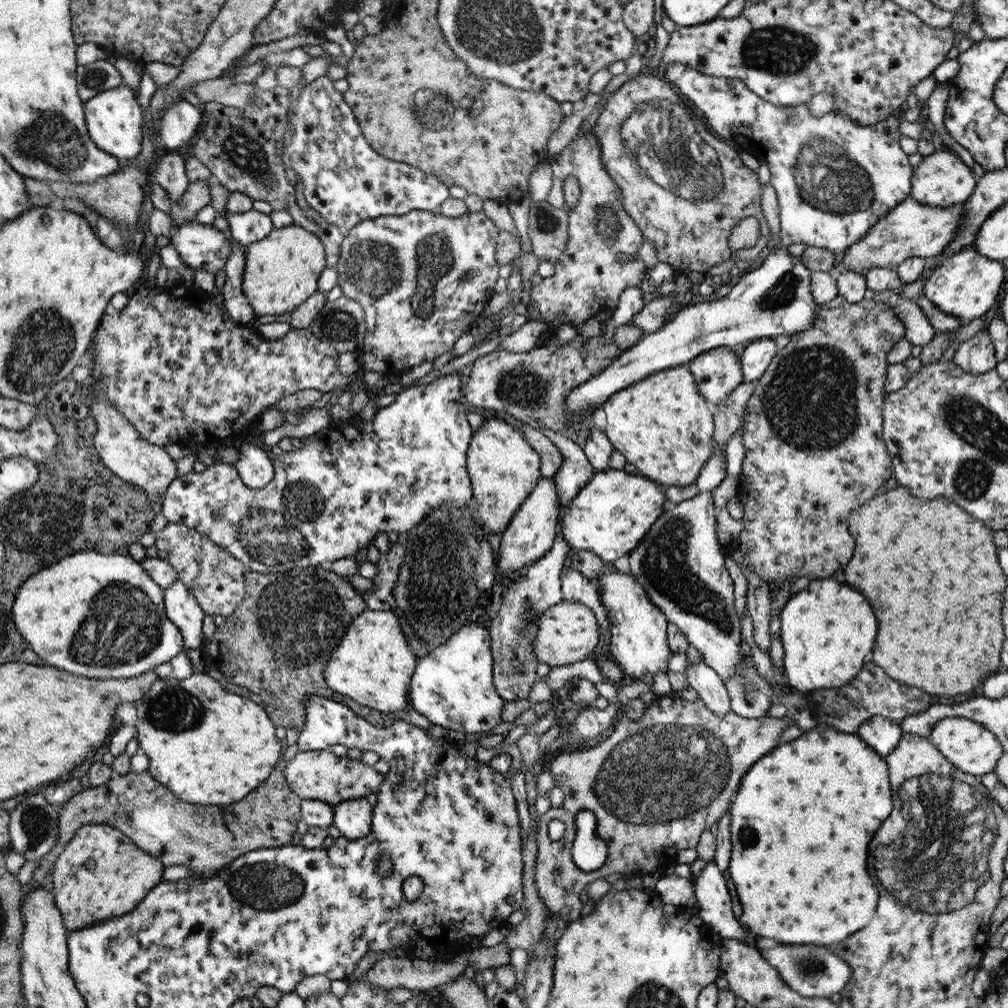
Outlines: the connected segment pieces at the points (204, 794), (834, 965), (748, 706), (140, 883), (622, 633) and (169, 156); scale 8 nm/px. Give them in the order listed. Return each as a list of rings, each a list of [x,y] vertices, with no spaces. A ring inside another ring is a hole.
[[[206,672],[194,673],[186,679],[176,679],[173,677],[167,677],[166,679],[158,679],[156,683],[150,687],[150,690],[146,692],[141,699],[136,702],[137,720],[135,723],[137,731],[137,739],[141,748],[148,759],[150,759],[149,768],[146,771],[147,775],[151,775],[158,786],[170,789],[177,797],[180,797],[182,801],[192,805],[202,806],[224,806],[232,805],[240,800],[245,799],[249,792],[252,792],[256,787],[261,786],[262,783],[269,779],[272,775],[274,764],[278,762],[280,758],[280,752],[284,746],[280,746],[280,742],[276,740],[274,736],[274,726],[272,722],[268,720],[266,712],[262,710],[262,707],[254,701],[242,697],[236,693],[225,690],[216,678],[212,678],[210,674]]]
[[[776,946],[768,950],[761,948],[760,951],[766,962],[778,971],[787,986],[806,998],[830,999],[832,994],[838,994],[850,980],[850,965],[840,960],[840,956],[836,956],[826,946]]]
[[[743,639],[740,665],[723,683],[730,695],[732,711],[738,716],[755,719],[764,717],[770,710],[774,690],[770,682],[758,674],[752,663],[752,650]]]
[[[87,824],[58,856],[52,872],[57,908],[71,931],[126,915],[163,881],[165,866],[155,856],[136,848],[131,837],[109,824]]]
[[[607,568],[602,572],[602,576],[599,578],[601,588],[598,589],[600,593],[600,601],[604,603],[604,609],[606,609],[606,615],[608,615],[608,621],[610,626],[611,641],[609,650],[612,656],[616,658],[618,666],[622,669],[622,672],[626,676],[630,676],[632,680],[639,680],[644,674],[660,674],[660,672],[667,673],[668,660],[672,658],[673,652],[668,647],[667,639],[667,624],[662,611],[650,602],[650,598],[646,596],[645,589],[642,588],[642,584],[638,580],[632,578],[632,574],[622,573],[620,571],[610,571]]]
[[[170,150],[156,162],[152,175],[150,175],[150,182],[160,184],[168,191],[171,203],[182,199],[182,195],[191,183],[184,165],[182,156],[176,150]]]

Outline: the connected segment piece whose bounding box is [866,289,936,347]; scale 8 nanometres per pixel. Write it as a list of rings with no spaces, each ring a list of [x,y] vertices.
[[[868,290],[866,298],[874,300],[874,302],[888,302],[894,308],[894,312],[906,327],[905,337],[913,346],[923,347],[936,334],[929,326],[922,308],[914,300],[903,298],[899,290],[884,290],[883,292],[870,292]]]

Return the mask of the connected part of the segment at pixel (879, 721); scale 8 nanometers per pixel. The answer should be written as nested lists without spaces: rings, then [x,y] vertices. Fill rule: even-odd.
[[[871,716],[860,725],[856,734],[885,760],[898,747],[903,731],[901,725],[885,716]]]

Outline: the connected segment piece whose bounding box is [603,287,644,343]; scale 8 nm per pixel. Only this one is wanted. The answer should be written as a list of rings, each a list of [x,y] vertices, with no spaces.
[[[631,287],[624,290],[620,296],[618,306],[614,310],[612,322],[606,327],[603,343],[613,341],[615,330],[624,324],[629,324],[644,306],[644,294],[640,287]]]

